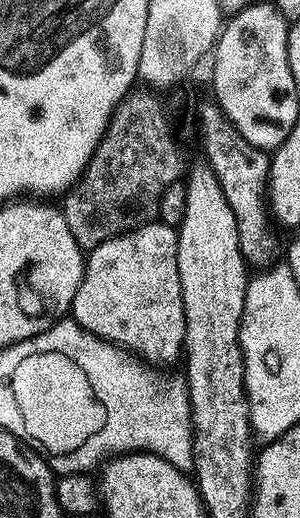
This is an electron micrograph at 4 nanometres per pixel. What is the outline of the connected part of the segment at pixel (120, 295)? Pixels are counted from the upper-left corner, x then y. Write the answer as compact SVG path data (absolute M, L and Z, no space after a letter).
M154 222L92 248L85 262L83 282L71 309L72 319L77 321L77 325L84 332L117 345L150 365L173 364L176 360L178 363L185 350L185 302L179 280L177 234L178 229Z

